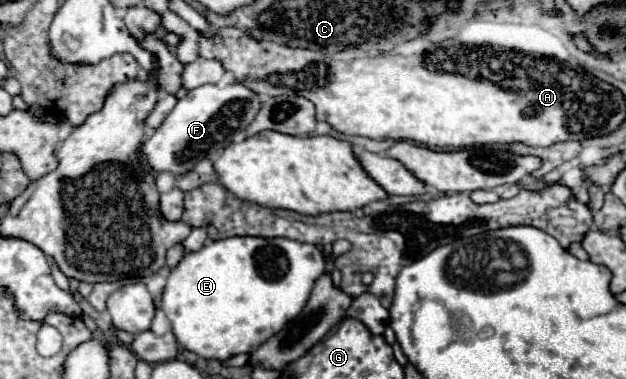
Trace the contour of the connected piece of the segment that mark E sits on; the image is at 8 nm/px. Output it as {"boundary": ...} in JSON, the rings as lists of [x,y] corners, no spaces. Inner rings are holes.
{"boundary":[[[234,236],[234,238],[224,238],[224,240],[212,240],[212,242],[206,242],[200,250],[188,252],[182,258],[182,262],[176,268],[172,268],[172,272],[168,276],[168,284],[166,284],[164,294],[162,294],[162,310],[170,318],[172,328],[174,328],[174,336],[176,336],[178,344],[184,350],[196,352],[202,358],[228,360],[228,358],[232,358],[236,354],[250,354],[262,342],[266,342],[272,334],[280,332],[292,318],[296,318],[300,314],[300,310],[306,306],[306,302],[310,298],[310,290],[312,290],[316,278],[324,272],[324,266],[326,266],[326,262],[322,258],[322,252],[314,244],[306,244],[306,242],[298,242],[298,240],[288,240],[288,238],[252,238],[252,236],[244,236],[244,238]]]}

